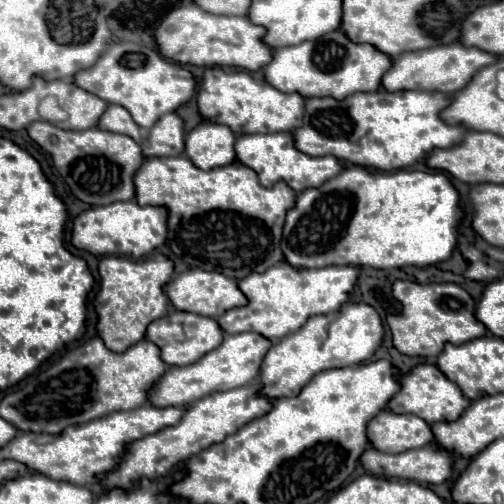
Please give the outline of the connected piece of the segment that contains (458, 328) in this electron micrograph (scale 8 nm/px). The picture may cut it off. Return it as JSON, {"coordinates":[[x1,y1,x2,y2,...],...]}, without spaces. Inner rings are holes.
{"coordinates":[[398,280,392,286,392,294,402,302,402,312,388,316,388,324,394,336,394,346,406,356,438,356,446,344,464,344,486,334,486,326,476,318,476,300,458,284,416,284]]}

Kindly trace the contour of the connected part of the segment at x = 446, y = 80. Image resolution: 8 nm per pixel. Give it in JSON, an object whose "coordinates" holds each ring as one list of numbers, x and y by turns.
{"coordinates":[[462,42,426,48,420,52,404,52,398,58,394,58,392,68,382,78,382,86,388,92,396,92,400,88,416,88,416,90,440,90,446,94,454,94,460,88,464,88,480,68,494,64,496,60,500,60,496,54,484,52,480,48,466,48,462,46]]}

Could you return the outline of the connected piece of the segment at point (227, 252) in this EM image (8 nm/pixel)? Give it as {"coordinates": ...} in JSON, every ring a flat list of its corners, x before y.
{"coordinates":[[168,156,168,158,146,158,134,178,136,200,146,206,166,206,170,210,168,220,168,246,176,256,180,256,188,266,214,270,226,274,228,278,242,280,252,272,264,272,280,262,284,262,284,252,280,248,280,232,284,228,284,216,292,204,296,204,296,192,288,184,278,182,274,188,264,188,258,182,258,174,240,164,228,164,214,170,196,168,188,156]]}

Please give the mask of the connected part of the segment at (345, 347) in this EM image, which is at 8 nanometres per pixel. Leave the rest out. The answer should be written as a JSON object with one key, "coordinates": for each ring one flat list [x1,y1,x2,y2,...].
{"coordinates":[[358,302,358,304,344,304,340,310,312,316,308,322,294,334,278,340,266,354,262,362,262,394,270,400,282,396,296,396,322,370,330,368,344,368,352,364,366,362,382,344,384,326,382,318,376,308]]}

